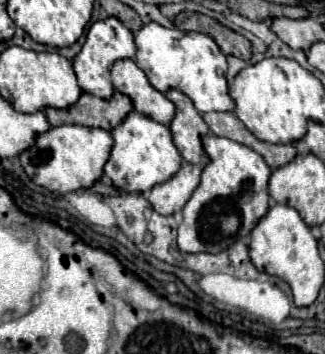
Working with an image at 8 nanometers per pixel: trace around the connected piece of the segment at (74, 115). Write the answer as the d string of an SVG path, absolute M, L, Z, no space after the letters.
M83 93L81 99L69 109L45 109L51 127L75 123L85 127L99 127L113 131L133 111L133 103L123 93L113 93L111 99L99 99L91 93Z

